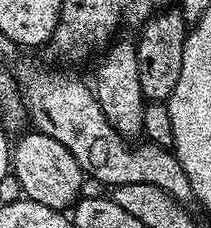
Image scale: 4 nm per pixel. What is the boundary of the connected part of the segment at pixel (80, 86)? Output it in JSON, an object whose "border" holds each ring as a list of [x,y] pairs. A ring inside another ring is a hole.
{"border":[[[26,65],[22,70],[17,70],[16,81],[20,86],[25,112],[34,120],[33,128],[56,139],[56,143],[64,143],[64,147],[72,151],[72,159],[76,159],[83,174],[97,181],[99,186],[117,187],[128,183],[152,183],[152,187],[160,187],[168,191],[168,195],[172,195],[177,201],[186,203],[193,198],[192,183],[188,183],[188,175],[184,175],[184,167],[180,167],[174,152],[169,148],[149,143],[138,143],[142,145],[133,149],[130,146],[133,144],[127,138],[121,137],[116,127],[112,127],[112,123],[108,123],[100,103],[94,98],[93,88],[87,82],[85,85],[76,74],[65,73],[62,69],[45,69],[42,65]]]}

